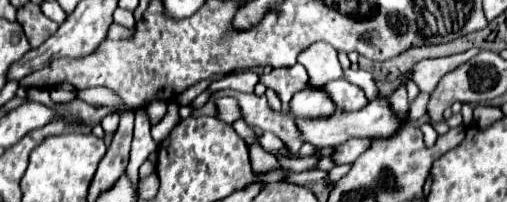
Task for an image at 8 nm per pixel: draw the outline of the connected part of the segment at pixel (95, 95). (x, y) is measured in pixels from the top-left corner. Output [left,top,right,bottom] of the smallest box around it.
[76,87,122,106]

